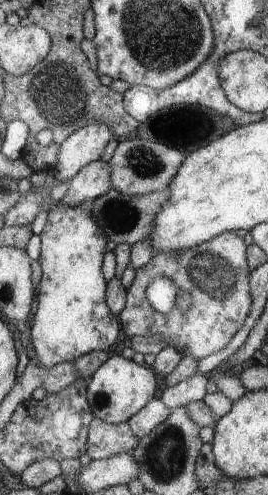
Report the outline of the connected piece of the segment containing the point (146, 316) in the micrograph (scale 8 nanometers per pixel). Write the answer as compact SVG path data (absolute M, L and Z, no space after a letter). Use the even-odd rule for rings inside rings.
M235 231L223 232L195 248L183 250L183 252L159 252L154 254L147 264L143 264L141 268L135 270L135 277L129 288L126 290L126 304L125 308L118 314L119 322L122 323L121 330L125 332L128 337L135 335L151 336L159 335L161 340L162 336L166 339L169 347L176 348L180 353L182 348L185 348L189 354L197 359L201 359L209 354L215 354L219 350L223 350L233 336L239 332L239 328L243 326L245 318L249 316L249 308L251 308L251 288L249 287L250 270L247 266L247 245L243 239L238 236ZM157 278L167 278L171 280L177 287L178 294L189 294L191 300L191 309L185 314L182 314L177 308L173 308L167 314L161 314L155 311L149 300L147 300L147 284L151 280Z

